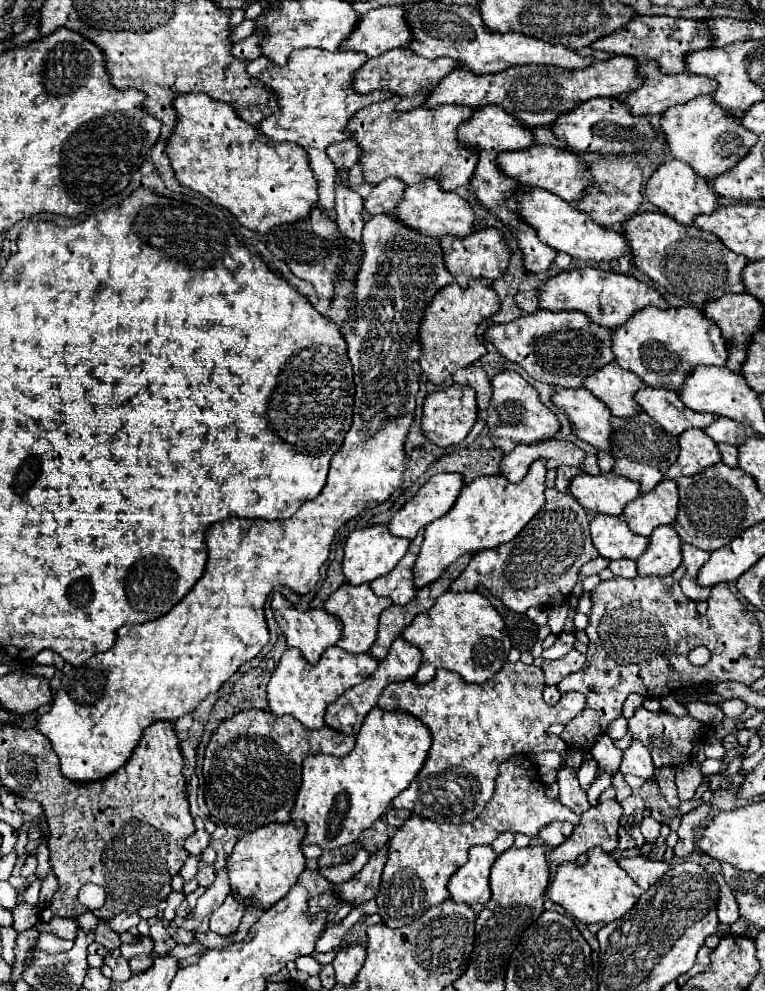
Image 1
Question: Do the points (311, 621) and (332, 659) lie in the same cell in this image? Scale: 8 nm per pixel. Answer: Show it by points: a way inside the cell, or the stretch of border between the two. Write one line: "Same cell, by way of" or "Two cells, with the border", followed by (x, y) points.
Two cells, with the border (288, 648), (300, 649), (301, 656), (304, 656), (309, 664), (315, 665), (329, 646), (336, 645)

